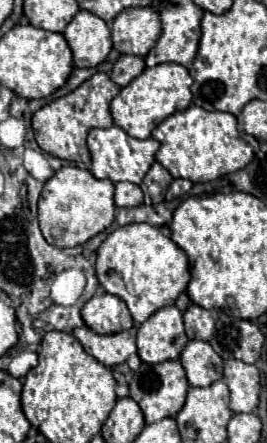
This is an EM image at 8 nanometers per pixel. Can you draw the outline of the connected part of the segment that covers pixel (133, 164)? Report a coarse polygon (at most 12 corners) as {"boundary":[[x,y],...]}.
{"boundary":[[92,129],[92,175],[140,185],[158,143]]}

